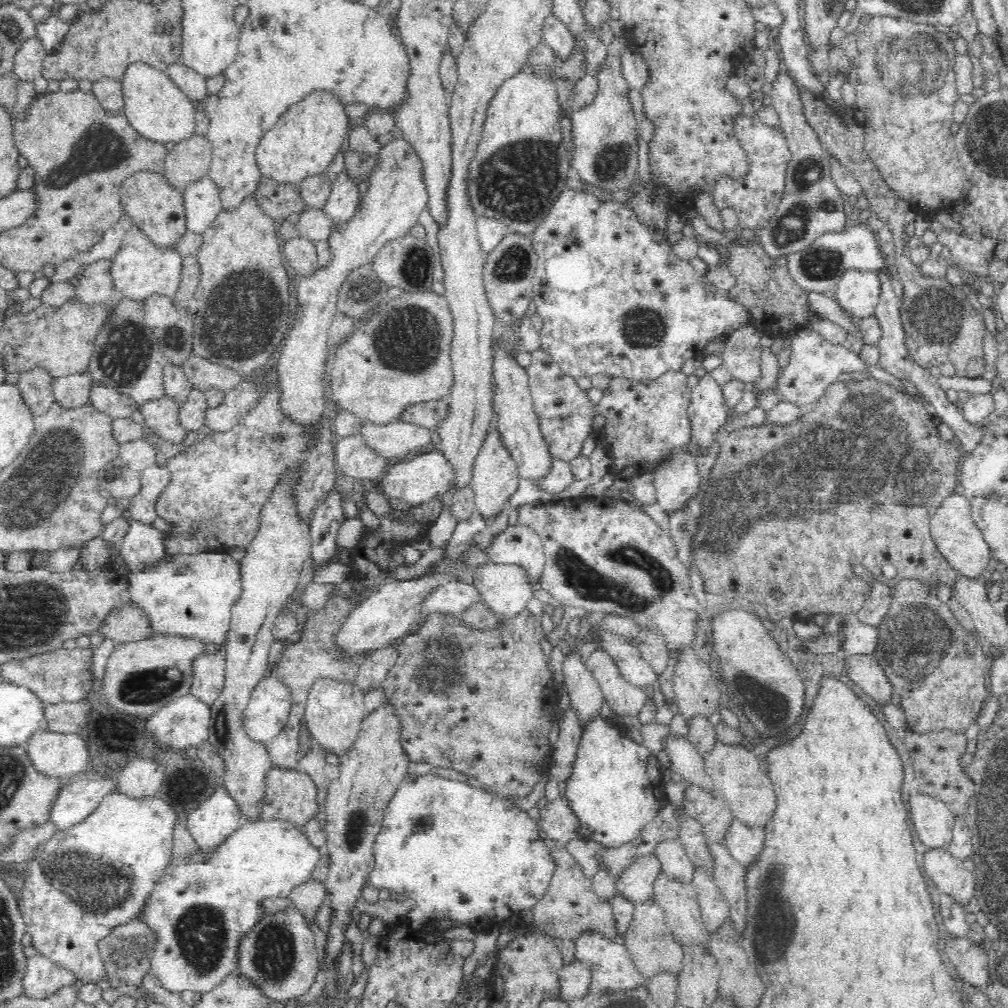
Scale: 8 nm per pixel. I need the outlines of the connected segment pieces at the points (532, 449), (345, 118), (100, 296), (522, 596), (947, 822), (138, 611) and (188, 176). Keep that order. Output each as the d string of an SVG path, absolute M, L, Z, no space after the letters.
M500 351L495 353L493 382L497 384L497 391L493 396L492 409L497 413L497 427L512 459L517 463L519 474L533 482L540 482L550 474L554 457L540 430L527 378L526 371L514 359L506 359Z
M312 90L306 98L296 104L290 104L279 116L274 126L264 133L256 149L256 160L263 175L280 183L290 183L294 186L312 175L325 175L327 167L336 161L342 149L346 146L350 127L350 116L346 112L346 102L342 102L338 95L331 90Z
M100 259L80 272L75 281L75 295L82 303L94 304L116 298L111 275L113 259Z
M487 562L472 571L471 583L481 593L482 601L501 619L511 618L526 608L532 584L525 568Z
M928 796L911 798L909 815L916 836L927 849L948 848L952 840L954 818L944 803L936 802Z
M131 601L115 608L106 617L100 631L116 643L136 642L156 635L148 613Z
M192 135L173 144L167 151L162 174L172 186L184 187L209 175L211 143L206 136Z

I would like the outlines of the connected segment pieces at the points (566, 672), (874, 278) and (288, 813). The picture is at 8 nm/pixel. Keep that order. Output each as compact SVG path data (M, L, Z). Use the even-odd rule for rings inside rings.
M568 652L562 658L562 674L570 695L571 706L580 715L582 722L591 715L599 715L598 706L603 695L598 682L593 678L582 656L578 652Z
M848 269L831 295L848 315L865 319L875 314L882 292L880 275L872 271Z
M274 767L267 776L267 791L263 819L284 818L304 826L311 815L316 815L316 789L295 768Z

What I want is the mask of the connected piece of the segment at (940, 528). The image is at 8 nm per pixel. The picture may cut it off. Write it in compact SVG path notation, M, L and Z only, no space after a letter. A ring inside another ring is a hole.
M955 491L948 498L945 498L944 502L941 502L936 511L933 511L932 520L929 522L929 534L940 555L958 575L962 574L962 576L967 576L972 580L980 579L982 572L988 568L992 560L982 533L970 517L970 509L966 504L966 499Z

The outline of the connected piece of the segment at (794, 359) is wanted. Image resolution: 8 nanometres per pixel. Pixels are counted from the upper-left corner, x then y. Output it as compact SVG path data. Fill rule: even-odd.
M804 329L791 336L788 364L779 376L776 389L782 400L799 406L815 405L827 392L828 386L837 383L841 372L852 373L860 364L860 357L846 349L843 345L833 345L826 341L820 333Z

